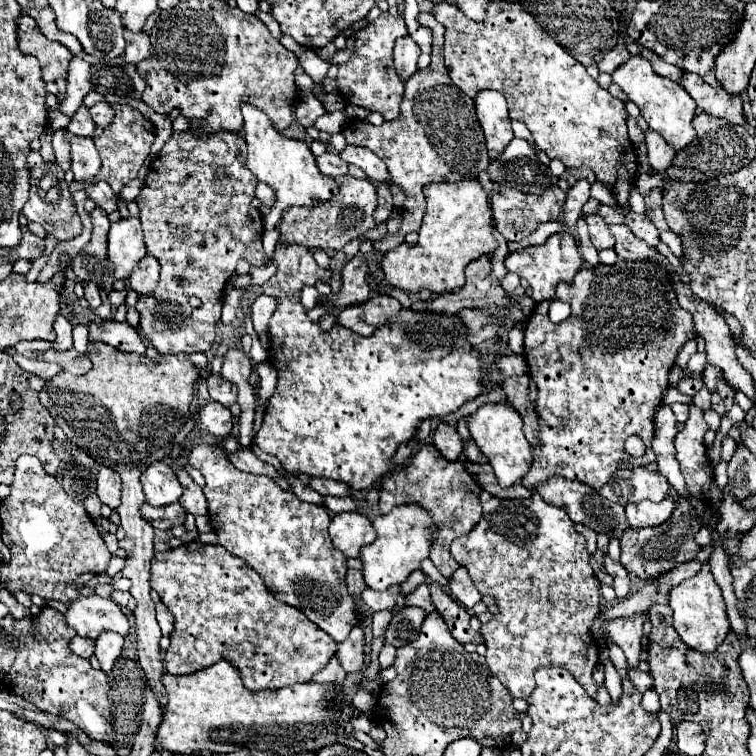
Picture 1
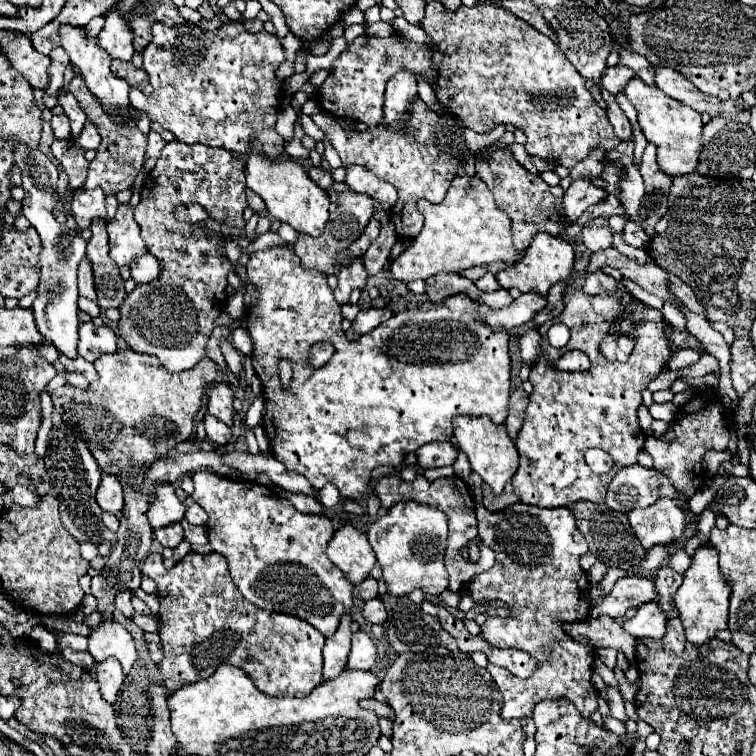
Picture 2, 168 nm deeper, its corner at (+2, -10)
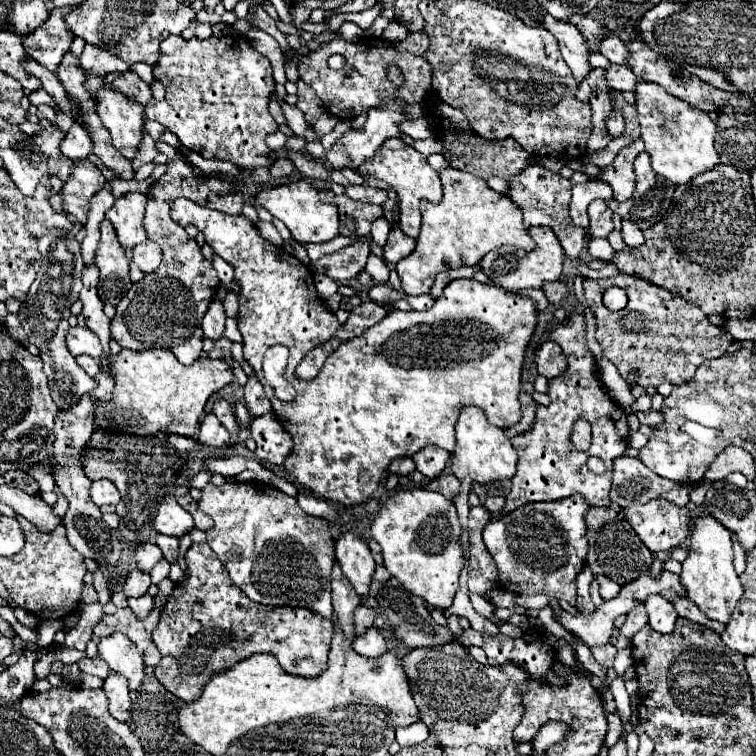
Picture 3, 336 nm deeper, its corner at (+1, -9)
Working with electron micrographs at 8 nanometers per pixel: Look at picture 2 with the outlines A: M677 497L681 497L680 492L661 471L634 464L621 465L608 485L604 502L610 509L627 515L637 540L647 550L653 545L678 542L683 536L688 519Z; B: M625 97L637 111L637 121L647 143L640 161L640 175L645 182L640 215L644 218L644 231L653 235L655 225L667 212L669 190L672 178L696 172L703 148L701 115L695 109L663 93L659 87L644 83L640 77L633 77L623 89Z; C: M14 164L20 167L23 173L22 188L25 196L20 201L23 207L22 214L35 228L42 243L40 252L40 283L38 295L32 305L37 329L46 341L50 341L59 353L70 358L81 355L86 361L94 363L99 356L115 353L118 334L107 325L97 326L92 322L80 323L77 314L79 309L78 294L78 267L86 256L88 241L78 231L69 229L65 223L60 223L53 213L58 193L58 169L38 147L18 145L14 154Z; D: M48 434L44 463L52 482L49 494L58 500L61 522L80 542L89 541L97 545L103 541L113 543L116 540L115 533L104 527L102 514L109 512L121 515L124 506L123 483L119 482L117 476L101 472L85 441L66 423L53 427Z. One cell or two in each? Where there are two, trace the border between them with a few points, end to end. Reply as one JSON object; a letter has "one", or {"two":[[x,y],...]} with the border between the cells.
{"A":{"two":[[676,497],[663,496],[653,504],[644,508],[633,508],[626,514]]},"B":{"two":[[649,143],[651,142],[656,147],[658,166],[671,178]]},"C":{"two":[[80,323],[78,325],[78,340],[76,344],[78,354]]},"D":{"two":[[103,472],[94,494],[96,503],[103,512]]}}

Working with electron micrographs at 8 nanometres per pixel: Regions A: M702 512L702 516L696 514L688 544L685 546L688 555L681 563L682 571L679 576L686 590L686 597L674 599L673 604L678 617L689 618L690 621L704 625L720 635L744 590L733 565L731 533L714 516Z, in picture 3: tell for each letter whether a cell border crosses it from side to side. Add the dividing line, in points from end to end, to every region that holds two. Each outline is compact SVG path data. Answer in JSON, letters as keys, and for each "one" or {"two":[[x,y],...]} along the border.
{"A":{"two":[[686,597],[705,615],[724,625]]}}

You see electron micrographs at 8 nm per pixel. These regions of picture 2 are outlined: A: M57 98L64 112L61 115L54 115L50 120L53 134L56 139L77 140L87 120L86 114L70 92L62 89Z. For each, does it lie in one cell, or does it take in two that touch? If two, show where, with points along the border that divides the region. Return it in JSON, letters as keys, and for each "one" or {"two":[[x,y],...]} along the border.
{"A":{"two":[[63,112],[66,114],[71,137]]}}

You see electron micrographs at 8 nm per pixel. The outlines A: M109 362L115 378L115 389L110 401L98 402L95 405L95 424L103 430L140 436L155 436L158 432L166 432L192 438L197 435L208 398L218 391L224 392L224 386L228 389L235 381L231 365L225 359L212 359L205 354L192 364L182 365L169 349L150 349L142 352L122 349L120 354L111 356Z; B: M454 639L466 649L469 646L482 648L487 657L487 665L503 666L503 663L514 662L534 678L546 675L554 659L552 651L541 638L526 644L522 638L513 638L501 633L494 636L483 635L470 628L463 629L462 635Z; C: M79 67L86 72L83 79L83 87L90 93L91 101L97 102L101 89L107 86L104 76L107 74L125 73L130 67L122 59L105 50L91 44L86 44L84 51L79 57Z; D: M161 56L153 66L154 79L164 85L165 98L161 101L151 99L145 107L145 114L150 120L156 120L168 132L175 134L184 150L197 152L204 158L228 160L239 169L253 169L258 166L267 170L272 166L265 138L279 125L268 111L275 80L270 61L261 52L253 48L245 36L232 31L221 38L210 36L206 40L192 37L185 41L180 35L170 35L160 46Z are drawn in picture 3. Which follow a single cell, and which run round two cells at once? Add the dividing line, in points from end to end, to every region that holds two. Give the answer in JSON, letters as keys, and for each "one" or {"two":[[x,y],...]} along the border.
{"A":"one","B":"one","C":"one","D":"one"}

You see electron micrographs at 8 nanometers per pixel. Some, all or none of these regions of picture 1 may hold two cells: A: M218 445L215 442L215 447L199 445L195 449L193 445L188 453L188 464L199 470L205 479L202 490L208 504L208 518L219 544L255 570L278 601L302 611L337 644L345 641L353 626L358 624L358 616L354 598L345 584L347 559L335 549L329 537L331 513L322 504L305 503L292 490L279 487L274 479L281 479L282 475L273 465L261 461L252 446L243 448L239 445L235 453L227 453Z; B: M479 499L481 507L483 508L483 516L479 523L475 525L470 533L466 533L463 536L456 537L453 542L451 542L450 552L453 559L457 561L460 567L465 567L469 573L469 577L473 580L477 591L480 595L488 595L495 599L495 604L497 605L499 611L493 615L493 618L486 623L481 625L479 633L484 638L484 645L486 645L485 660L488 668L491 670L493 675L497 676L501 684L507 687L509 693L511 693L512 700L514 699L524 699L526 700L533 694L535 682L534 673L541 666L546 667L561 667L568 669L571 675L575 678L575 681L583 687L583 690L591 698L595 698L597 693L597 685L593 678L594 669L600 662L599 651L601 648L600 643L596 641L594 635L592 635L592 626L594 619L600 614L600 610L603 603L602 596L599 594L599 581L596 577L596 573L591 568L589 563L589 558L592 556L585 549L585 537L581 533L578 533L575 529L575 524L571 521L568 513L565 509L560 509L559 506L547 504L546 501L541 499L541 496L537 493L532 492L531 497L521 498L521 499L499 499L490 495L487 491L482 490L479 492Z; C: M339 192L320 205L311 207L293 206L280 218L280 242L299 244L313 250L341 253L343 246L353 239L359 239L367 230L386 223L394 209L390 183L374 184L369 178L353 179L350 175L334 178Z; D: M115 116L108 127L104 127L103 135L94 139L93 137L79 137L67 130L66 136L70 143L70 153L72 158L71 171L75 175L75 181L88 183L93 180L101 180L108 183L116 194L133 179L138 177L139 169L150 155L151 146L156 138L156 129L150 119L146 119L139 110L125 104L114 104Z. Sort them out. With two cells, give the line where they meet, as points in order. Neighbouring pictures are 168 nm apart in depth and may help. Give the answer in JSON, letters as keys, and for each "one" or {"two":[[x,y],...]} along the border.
{"A":{"two":[[228,453],[228,460],[236,468],[255,474],[265,474],[273,479]]},"B":"one","C":{"two":[[377,185],[375,187],[376,204],[373,213],[375,225]]},"D":{"two":[[94,139],[93,143],[100,159],[100,166],[93,177],[94,179]]}}

